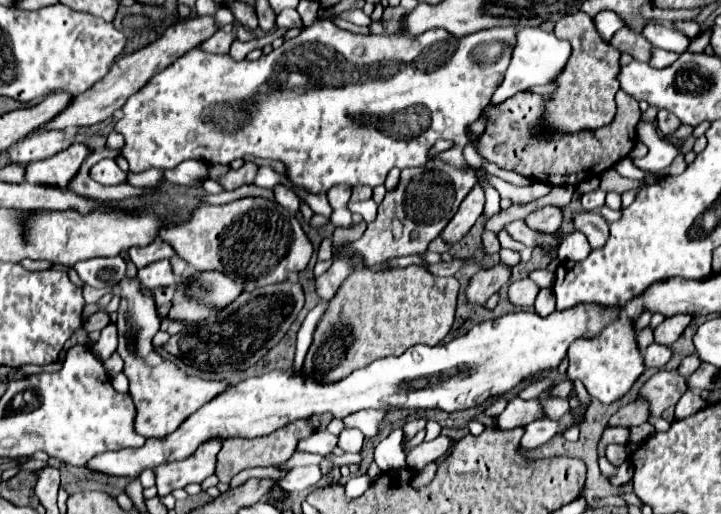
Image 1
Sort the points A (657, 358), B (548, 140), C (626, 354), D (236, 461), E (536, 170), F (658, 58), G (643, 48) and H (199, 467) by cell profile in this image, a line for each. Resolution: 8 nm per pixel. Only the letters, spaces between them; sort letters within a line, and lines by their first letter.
A
B E
C
D
F
G
H

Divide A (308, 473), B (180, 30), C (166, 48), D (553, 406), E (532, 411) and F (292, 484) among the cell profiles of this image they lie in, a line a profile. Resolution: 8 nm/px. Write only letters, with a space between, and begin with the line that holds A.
A F
B C
D
E

